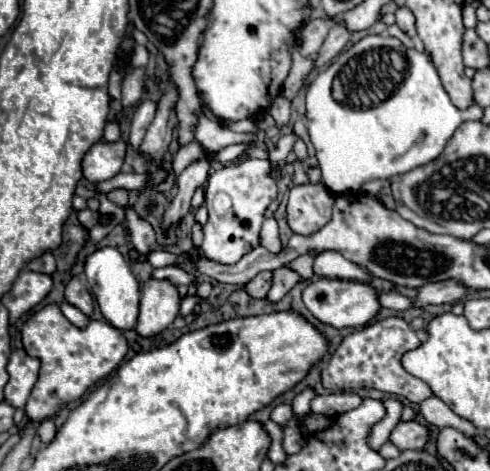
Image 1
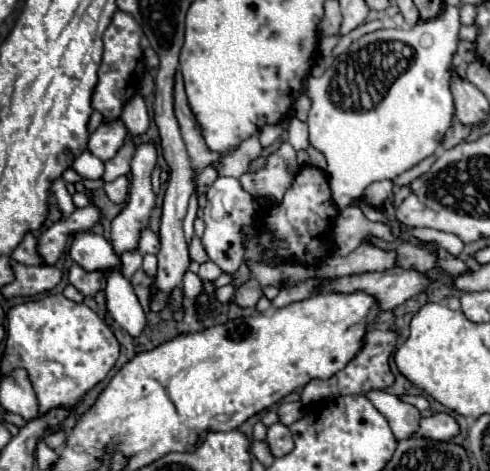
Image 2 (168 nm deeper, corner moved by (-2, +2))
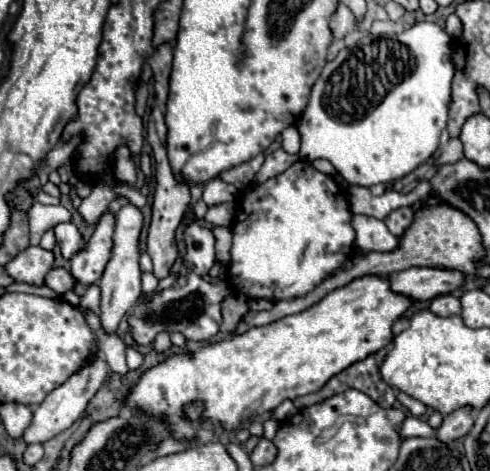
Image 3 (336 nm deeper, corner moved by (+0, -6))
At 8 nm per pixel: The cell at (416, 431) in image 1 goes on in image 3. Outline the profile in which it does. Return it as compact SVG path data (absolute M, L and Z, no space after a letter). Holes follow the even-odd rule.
M459 408L459 410L447 414L443 418L443 424L435 430L437 440L443 440L445 444L449 444L457 438L463 438L471 430L471 424L473 424L471 414L473 414L471 408Z

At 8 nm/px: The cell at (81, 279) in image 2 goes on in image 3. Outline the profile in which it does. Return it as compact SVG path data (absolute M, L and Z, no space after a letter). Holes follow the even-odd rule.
M113 214L101 216L97 230L93 232L91 240L87 242L87 248L77 252L71 258L71 274L75 276L75 280L79 284L91 286L91 284L99 282L99 278L107 266L107 260L111 256L113 224L115 224Z

